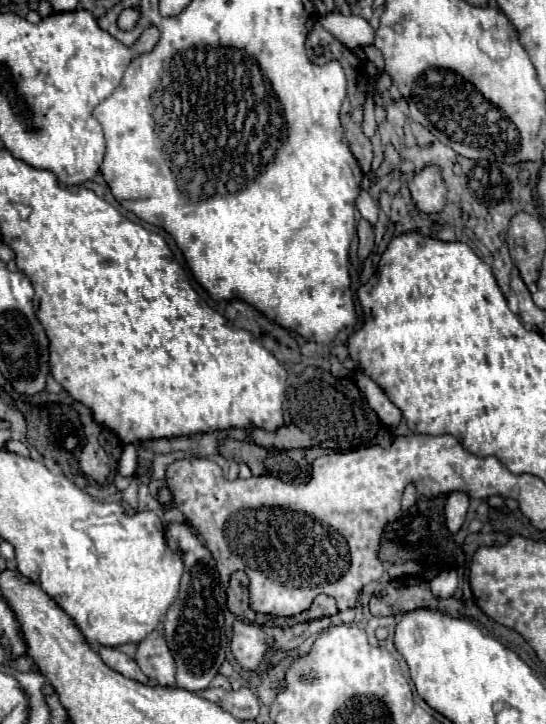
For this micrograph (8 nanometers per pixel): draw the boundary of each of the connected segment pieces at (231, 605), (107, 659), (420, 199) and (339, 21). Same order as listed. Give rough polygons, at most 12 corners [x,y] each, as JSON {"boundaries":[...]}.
{"boundaries":[[[232,572],[228,610],[238,618],[278,626],[278,618],[250,610],[246,572]],[[100,646],[98,654],[122,676],[148,684],[136,660],[116,648]],[[434,166],[410,182],[414,204],[422,212],[440,212],[446,186]],[[326,12],[318,22],[354,50],[374,42],[372,26],[360,16]]]}

